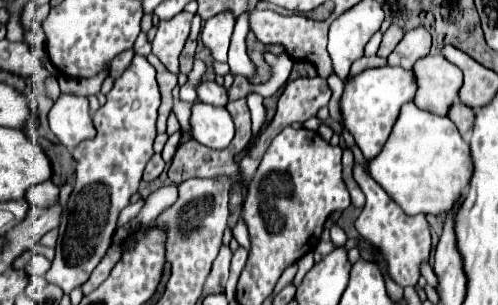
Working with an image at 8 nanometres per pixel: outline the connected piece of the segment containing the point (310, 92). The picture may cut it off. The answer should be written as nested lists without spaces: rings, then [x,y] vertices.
[[[315,76],[315,78],[297,78],[297,80],[289,82],[289,84],[285,86],[285,90],[283,90],[279,102],[277,102],[277,112],[275,112],[273,120],[259,132],[259,136],[257,136],[257,138],[253,140],[253,144],[247,148],[245,156],[239,160],[243,178],[247,180],[249,176],[253,176],[253,172],[257,170],[257,166],[259,166],[259,162],[261,162],[265,150],[269,148],[271,140],[273,140],[285,126],[289,126],[289,124],[293,124],[293,122],[305,122],[305,120],[309,120],[311,116],[317,114],[319,108],[327,106],[329,98],[331,98],[331,90],[329,90],[329,86],[327,86],[327,80],[323,80],[323,78],[319,78],[319,76]]]

